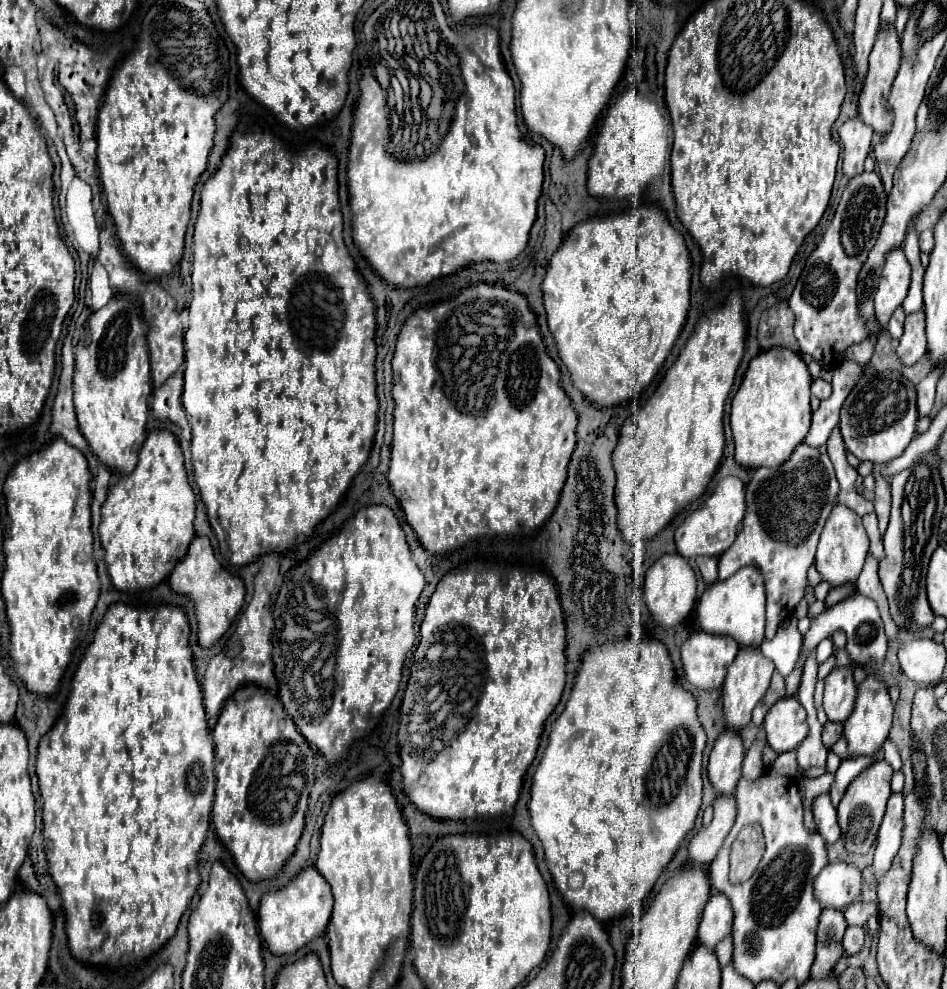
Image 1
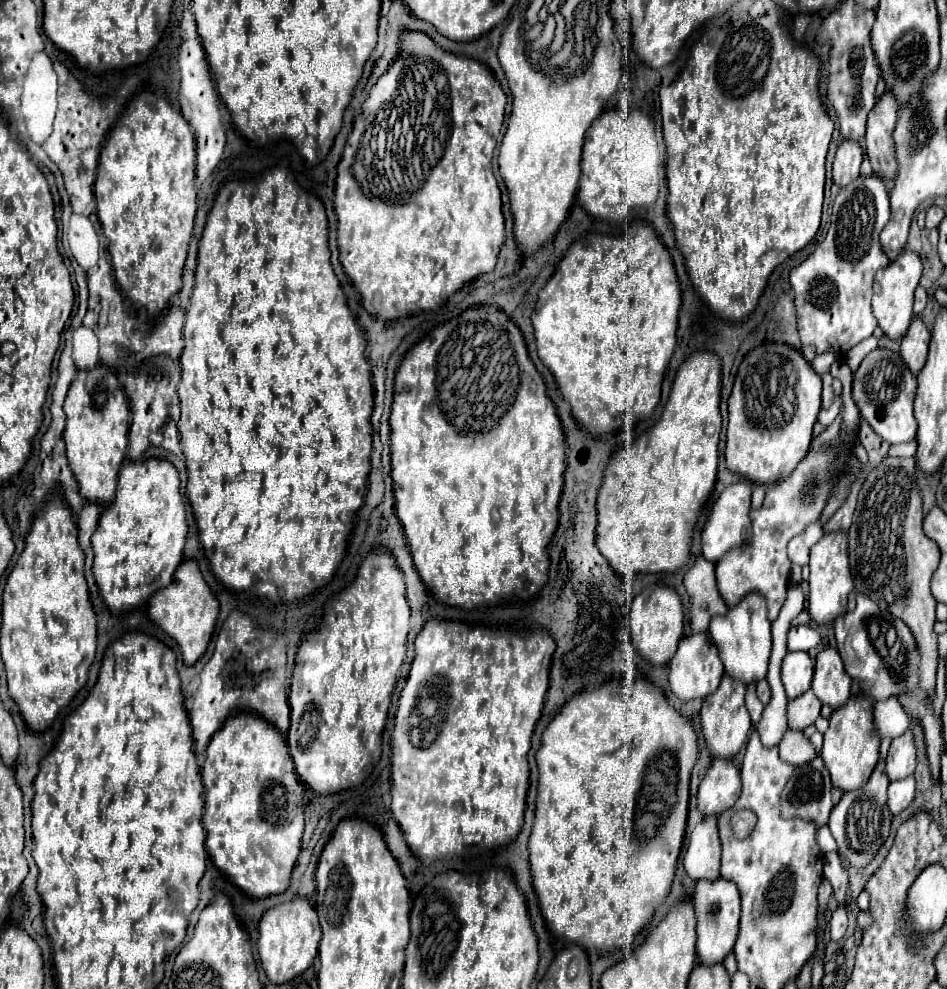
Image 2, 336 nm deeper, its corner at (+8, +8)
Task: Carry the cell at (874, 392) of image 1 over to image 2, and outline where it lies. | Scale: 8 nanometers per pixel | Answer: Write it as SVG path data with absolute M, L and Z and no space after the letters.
M874 348L860 368L854 372L852 382L854 402L858 404L860 416L870 422L880 438L888 444L902 444L916 438L916 418L914 418L914 398L916 398L916 378L904 366L900 354L888 348Z

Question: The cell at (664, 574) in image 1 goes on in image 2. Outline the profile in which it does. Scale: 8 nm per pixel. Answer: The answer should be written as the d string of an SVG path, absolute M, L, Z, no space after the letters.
M648 586L632 602L632 642L638 654L652 666L666 666L684 634L684 608L676 590L668 586Z

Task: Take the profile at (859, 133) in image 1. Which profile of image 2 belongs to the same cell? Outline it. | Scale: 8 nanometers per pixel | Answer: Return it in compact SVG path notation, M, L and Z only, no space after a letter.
M844 140L838 146L836 158L834 158L834 184L844 188L850 182L854 182L860 176L860 164L862 164L862 148L858 142Z

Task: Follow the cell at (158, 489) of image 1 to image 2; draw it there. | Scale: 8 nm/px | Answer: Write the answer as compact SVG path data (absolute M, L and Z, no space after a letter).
M140 460L140 462L124 462L120 470L120 480L116 488L116 500L108 506L106 514L100 516L98 528L92 536L94 548L94 578L104 598L108 610L112 614L120 614L144 604L154 592L162 590L172 582L172 576L180 562L184 560L184 544L186 544L186 516L184 504L180 496L180 478L178 470L168 460Z

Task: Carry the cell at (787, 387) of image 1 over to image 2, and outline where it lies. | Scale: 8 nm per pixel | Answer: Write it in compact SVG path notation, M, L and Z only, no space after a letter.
M764 342L750 350L736 374L734 390L728 398L728 442L726 466L728 470L748 478L756 484L774 484L788 478L794 468L804 460L812 442L812 426L822 408L822 378L804 360L804 356L788 344Z

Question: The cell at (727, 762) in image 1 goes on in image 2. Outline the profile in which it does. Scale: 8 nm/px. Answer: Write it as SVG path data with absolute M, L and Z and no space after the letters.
M714 758L698 788L698 810L704 816L720 816L740 796L740 770L732 762Z

